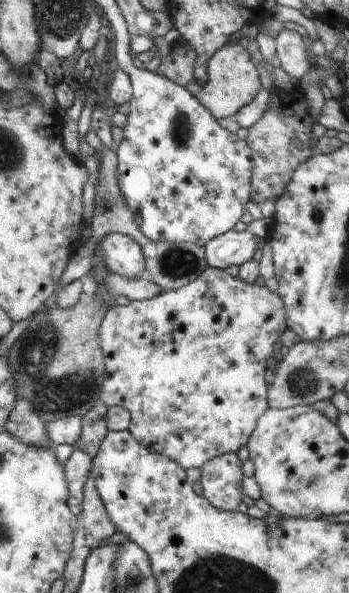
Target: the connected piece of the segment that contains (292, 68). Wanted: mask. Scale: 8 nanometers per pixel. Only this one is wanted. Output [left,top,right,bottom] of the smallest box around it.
[274,30,315,81]

